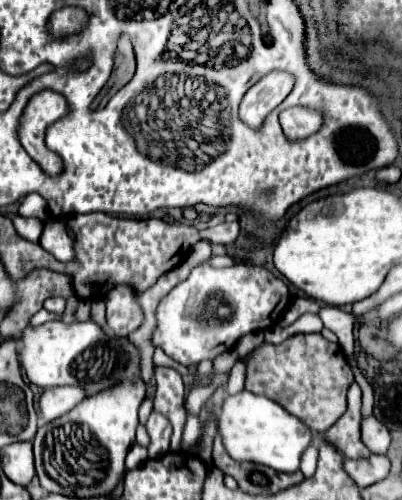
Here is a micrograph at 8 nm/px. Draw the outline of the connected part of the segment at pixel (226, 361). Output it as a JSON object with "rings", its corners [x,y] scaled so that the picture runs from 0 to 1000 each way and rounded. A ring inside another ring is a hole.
{"rings":[[[572,700],[567,708],[547,708],[547,716],[532,720],[532,740],[527,740],[527,748],[532,748],[532,744],[567,744],[567,740],[582,732],[587,720],[592,720],[592,708],[587,708],[582,700]]]}

